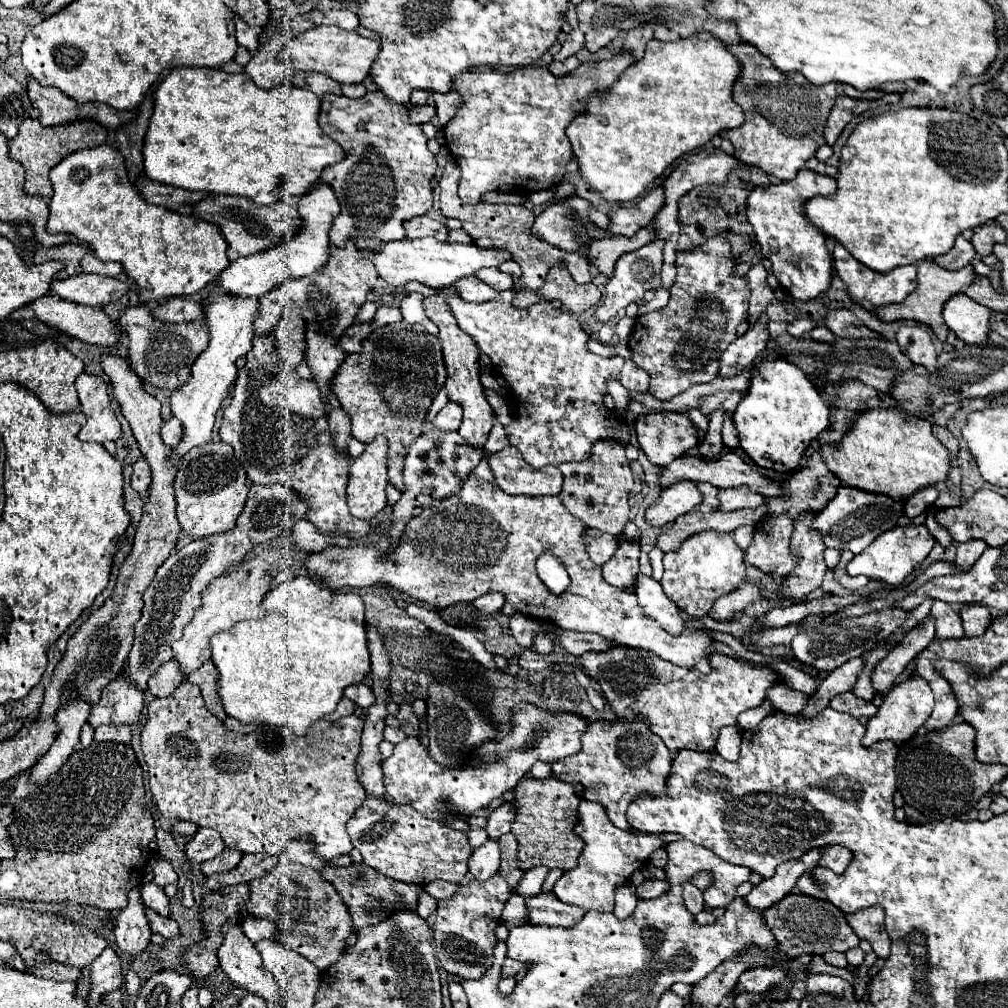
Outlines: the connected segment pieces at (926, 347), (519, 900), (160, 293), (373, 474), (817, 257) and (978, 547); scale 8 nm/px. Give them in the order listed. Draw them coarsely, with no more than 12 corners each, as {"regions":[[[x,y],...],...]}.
{"regions":[[[903,325],[897,345],[927,373],[937,353],[923,325]],[[511,895],[501,921],[509,929],[529,921],[525,899]],[[111,145],[49,177],[47,233],[123,263],[143,301],[229,265],[219,227],[147,203]],[[387,439],[351,463],[347,505],[373,519],[385,505]],[[829,175],[757,187],[747,217],[781,287],[801,301],[829,289],[833,259],[805,215]],[[985,541],[957,545],[955,565],[967,571],[987,549]]]}

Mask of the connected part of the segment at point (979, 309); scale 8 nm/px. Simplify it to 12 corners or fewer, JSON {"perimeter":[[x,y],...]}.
{"perimeter":[[963,293],[947,299],[943,321],[965,343],[985,343],[991,309]]}

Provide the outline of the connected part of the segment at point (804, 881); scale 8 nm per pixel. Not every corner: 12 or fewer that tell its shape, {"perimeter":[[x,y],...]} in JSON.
{"perimeter":[[808,873],[796,883],[805,895],[827,901],[825,893],[813,885]]}

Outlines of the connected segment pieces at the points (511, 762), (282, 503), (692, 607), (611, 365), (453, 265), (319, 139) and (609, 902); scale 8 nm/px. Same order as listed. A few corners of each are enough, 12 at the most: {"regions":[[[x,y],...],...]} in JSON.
{"regions":[[[525,703],[513,731],[445,769],[417,737],[383,759],[395,803],[453,829],[443,813],[485,809],[531,771],[579,751],[589,727]],[[251,485],[235,529],[173,551],[143,593],[125,677],[145,693],[213,577],[307,515]],[[733,535],[689,537],[663,557],[661,585],[705,617],[747,569]],[[447,297],[517,397],[505,433],[531,467],[629,443],[603,403],[621,357],[575,315]],[[431,237],[361,251],[399,289],[413,279],[435,289],[499,267],[507,249]],[[177,67],[151,181],[271,205],[345,157],[321,99]],[[581,801],[579,867],[553,891],[583,911],[613,911],[657,835],[613,827],[605,809]]]}

